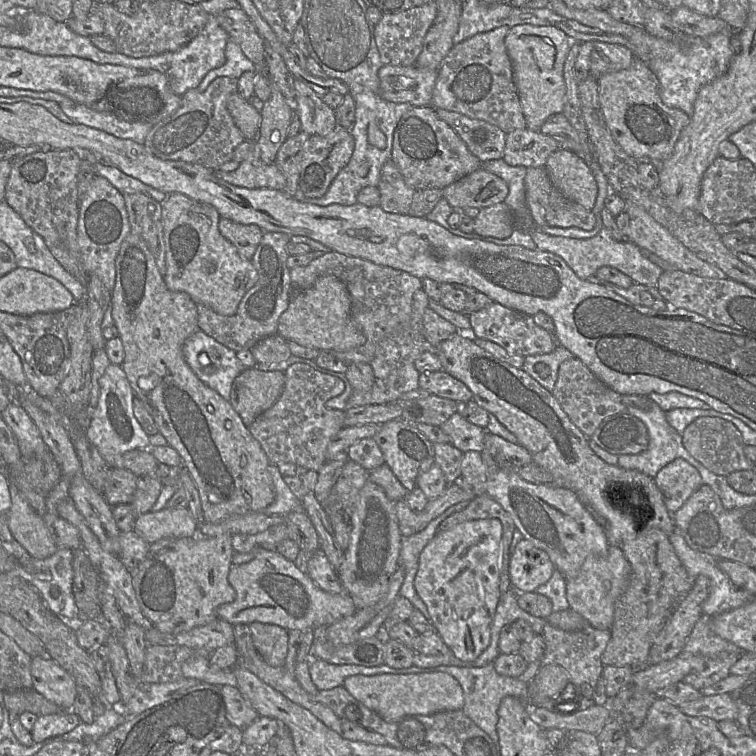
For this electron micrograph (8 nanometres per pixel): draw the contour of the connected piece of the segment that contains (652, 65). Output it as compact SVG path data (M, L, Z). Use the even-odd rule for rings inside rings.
M722 31L707 37L685 36L678 42L649 36L650 60L647 66L658 79L659 95L666 106L680 109L689 117L693 115L699 90L725 74L730 66L734 57L730 42L732 32Z

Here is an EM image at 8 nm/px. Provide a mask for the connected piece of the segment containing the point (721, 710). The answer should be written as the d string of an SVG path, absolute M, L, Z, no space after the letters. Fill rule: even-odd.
M730 693L701 696L679 706L681 712L693 717L709 717L717 722L737 719L738 709Z

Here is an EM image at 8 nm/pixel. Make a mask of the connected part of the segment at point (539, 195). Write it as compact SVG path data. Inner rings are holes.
M545 167L527 168L524 186L526 204L537 227L595 227L593 212L565 197L552 184Z

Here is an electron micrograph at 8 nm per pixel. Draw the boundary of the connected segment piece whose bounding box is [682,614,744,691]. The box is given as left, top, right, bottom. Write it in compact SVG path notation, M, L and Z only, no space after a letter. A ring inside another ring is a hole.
M706 614L700 616L682 650L682 653L703 656L706 660L706 666L702 671L691 672L682 679L684 683L691 685L699 691L726 678L730 674L731 666L744 653L735 644L724 640L711 630L710 618L711 616Z

